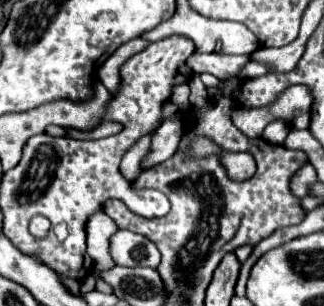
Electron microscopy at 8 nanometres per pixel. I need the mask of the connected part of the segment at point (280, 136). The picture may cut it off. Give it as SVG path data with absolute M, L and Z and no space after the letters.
M277 119L277 121L273 121L273 123L269 123L267 127L265 127L265 139L269 141L269 143L277 143L277 145L283 145L283 141L285 141L285 137L291 133L291 125L287 123L287 121L283 121L283 119Z

